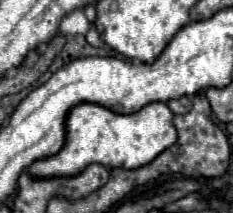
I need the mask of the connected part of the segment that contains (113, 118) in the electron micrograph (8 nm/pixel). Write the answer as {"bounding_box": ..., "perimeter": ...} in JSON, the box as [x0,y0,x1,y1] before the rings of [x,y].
{"bounding_box":[28,103,178,177],"perimeter":[[[80,103],[72,107],[66,115],[66,139],[64,147],[50,157],[34,161],[28,171],[34,177],[64,177],[76,175],[90,163],[100,163],[108,167],[136,169],[150,163],[164,149],[172,147],[178,139],[176,127],[172,123],[172,111],[166,103],[148,103],[136,113],[120,115],[96,103]]]}

